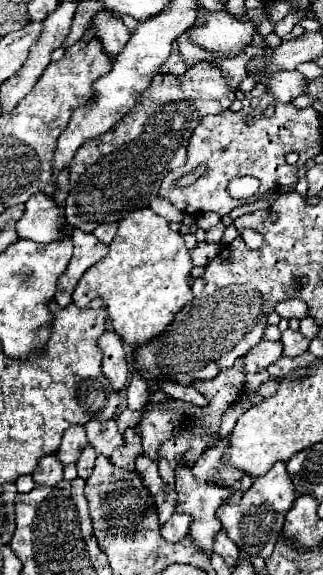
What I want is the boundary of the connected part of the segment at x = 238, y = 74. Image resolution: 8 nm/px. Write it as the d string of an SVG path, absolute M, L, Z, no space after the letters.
M246 48L246 56L234 56L234 60L216 60L214 64L222 70L222 74L224 76L228 76L230 78L230 88L232 90L238 90L238 86L240 86L240 82L246 78L246 60L250 60L250 56L254 56L254 54L258 54L258 52L262 52L262 50L258 50L258 48Z

